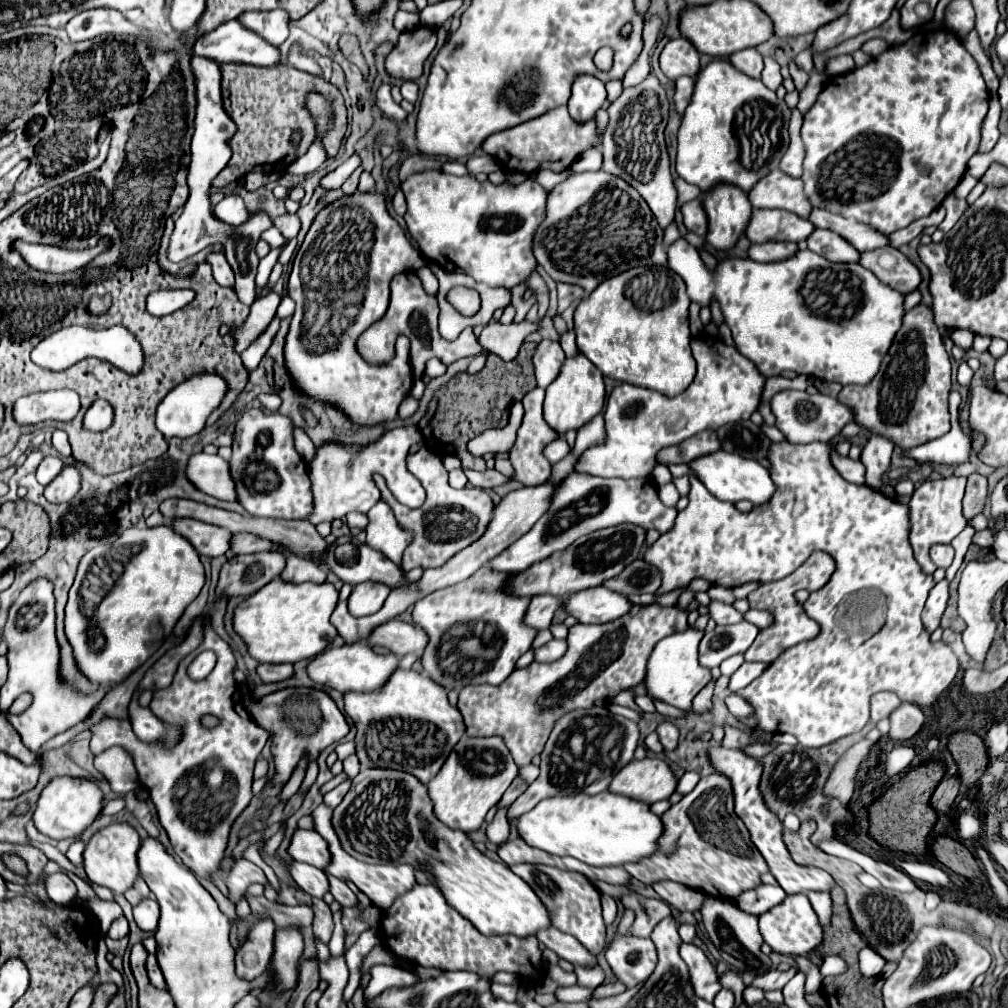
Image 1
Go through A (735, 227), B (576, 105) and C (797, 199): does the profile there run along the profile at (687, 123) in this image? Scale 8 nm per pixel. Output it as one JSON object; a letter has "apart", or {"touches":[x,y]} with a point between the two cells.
{"A":{"touches":[727,184]},"B":"apart","C":{"touches":[762,177]}}

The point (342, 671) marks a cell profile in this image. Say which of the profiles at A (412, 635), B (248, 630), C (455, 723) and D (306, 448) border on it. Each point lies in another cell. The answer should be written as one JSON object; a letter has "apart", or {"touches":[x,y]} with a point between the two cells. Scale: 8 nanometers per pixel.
{"A":{"touches":[393,653]},"B":{"touches":[317,655]},"C":{"touches":[375,689]},"D":"apart"}

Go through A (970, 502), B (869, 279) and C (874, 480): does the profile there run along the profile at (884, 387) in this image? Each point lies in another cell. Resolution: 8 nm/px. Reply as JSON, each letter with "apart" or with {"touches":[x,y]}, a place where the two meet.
{"A":"apart","B":{"touches":[882,358]},"C":{"touches":[885,436]}}

